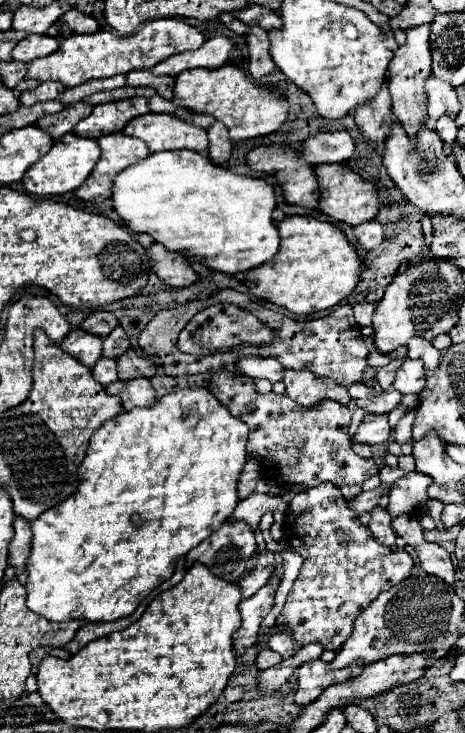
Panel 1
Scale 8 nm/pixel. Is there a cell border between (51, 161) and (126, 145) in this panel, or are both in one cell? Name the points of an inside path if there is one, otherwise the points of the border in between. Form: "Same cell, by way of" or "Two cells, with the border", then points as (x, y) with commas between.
Two cells, with the border (75, 192), (91, 177), (93, 169), (96, 167), (98, 160), (100, 160), (101, 148), (98, 141)

